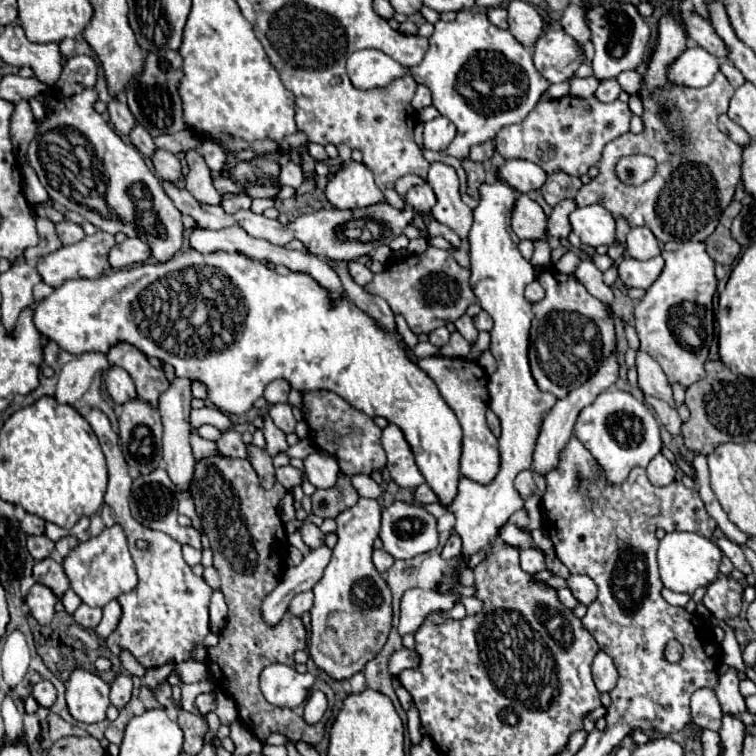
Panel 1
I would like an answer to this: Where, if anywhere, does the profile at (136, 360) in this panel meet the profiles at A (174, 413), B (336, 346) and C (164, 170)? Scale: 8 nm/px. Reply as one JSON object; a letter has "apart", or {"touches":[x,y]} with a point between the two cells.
{"A":{"touches":[161,394]},"B":{"touches":[130,344]},"C":"apart"}

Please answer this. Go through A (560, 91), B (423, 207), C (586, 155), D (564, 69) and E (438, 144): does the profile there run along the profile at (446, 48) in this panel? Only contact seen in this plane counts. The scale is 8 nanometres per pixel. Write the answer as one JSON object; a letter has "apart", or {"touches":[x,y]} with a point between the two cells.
{"A":{"touches":[544,91]},"B":"apart","C":{"touches":[517,122]},"D":{"touches":[536,68]},"E":{"touches":[455,129]}}

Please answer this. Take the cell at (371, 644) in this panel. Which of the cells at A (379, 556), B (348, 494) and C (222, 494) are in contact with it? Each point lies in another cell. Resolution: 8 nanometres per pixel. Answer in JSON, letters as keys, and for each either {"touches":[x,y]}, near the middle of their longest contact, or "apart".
{"A":{"touches":[374,564]},"B":{"touches":[347,508]},"C":{"touches":[307,640]}}

